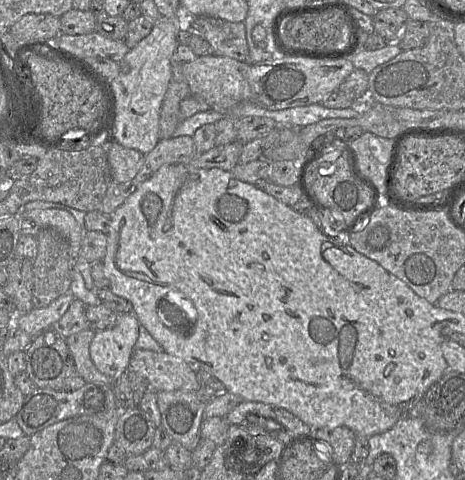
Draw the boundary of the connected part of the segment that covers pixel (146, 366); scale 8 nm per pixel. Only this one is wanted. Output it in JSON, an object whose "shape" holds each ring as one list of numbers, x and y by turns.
{"shape":[[134,349,129,367,146,380,148,389,155,392,196,392,201,387,196,372,185,361,163,350]]}

